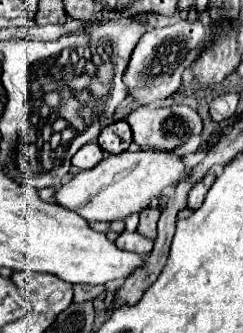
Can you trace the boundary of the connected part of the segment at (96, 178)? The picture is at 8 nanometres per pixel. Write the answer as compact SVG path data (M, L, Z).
M124 151L102 159L94 169L80 171L68 183L64 183L56 193L54 201L66 209L80 213L86 221L116 221L126 219L132 213L140 213L148 207L152 197L160 197L162 189L180 183L184 173L184 163L174 153L154 153L154 151Z

